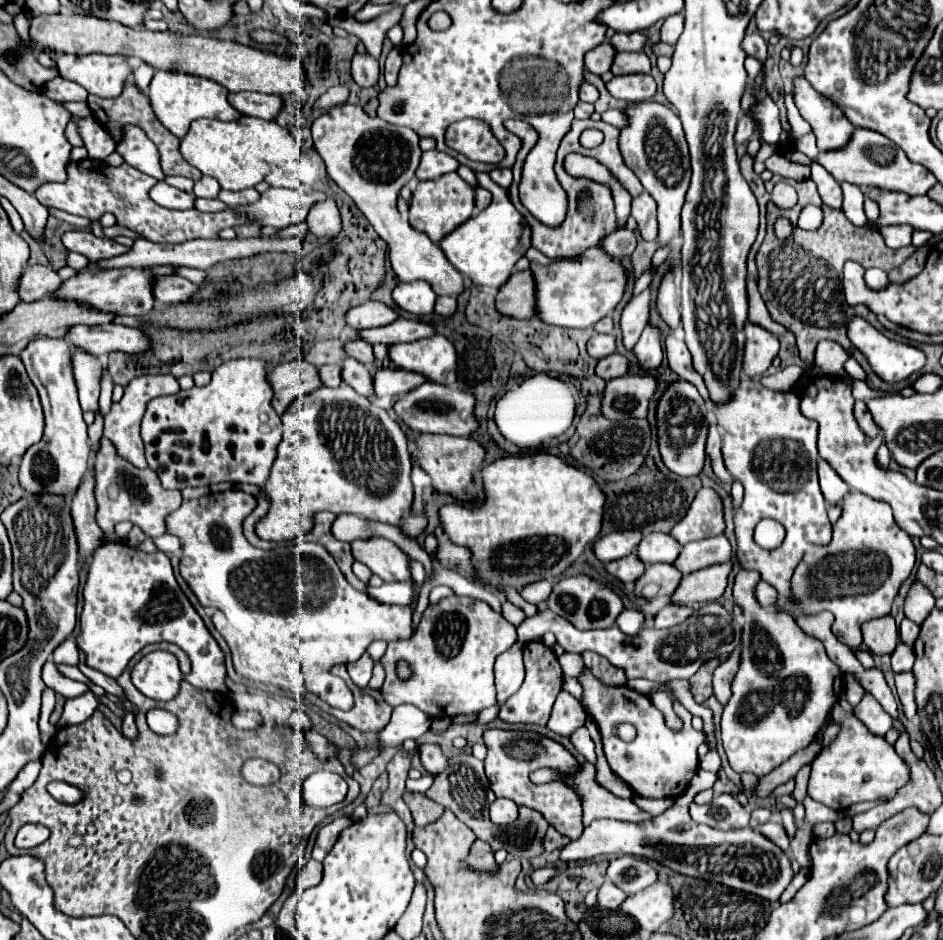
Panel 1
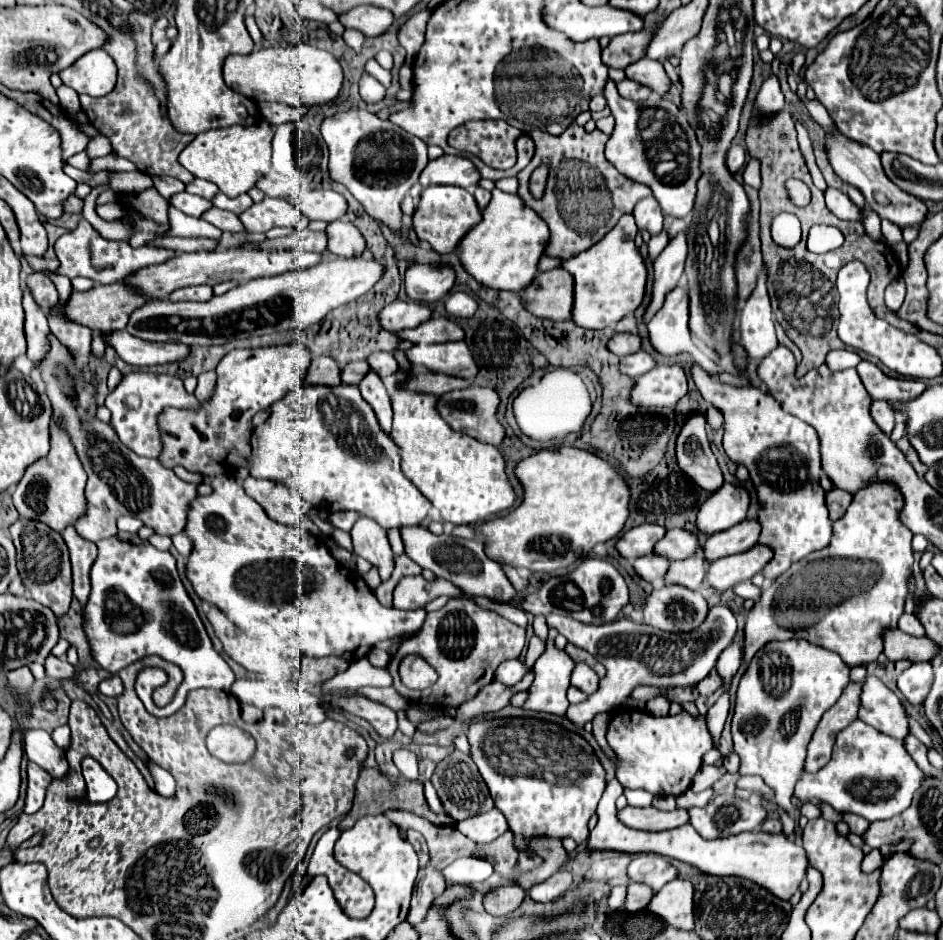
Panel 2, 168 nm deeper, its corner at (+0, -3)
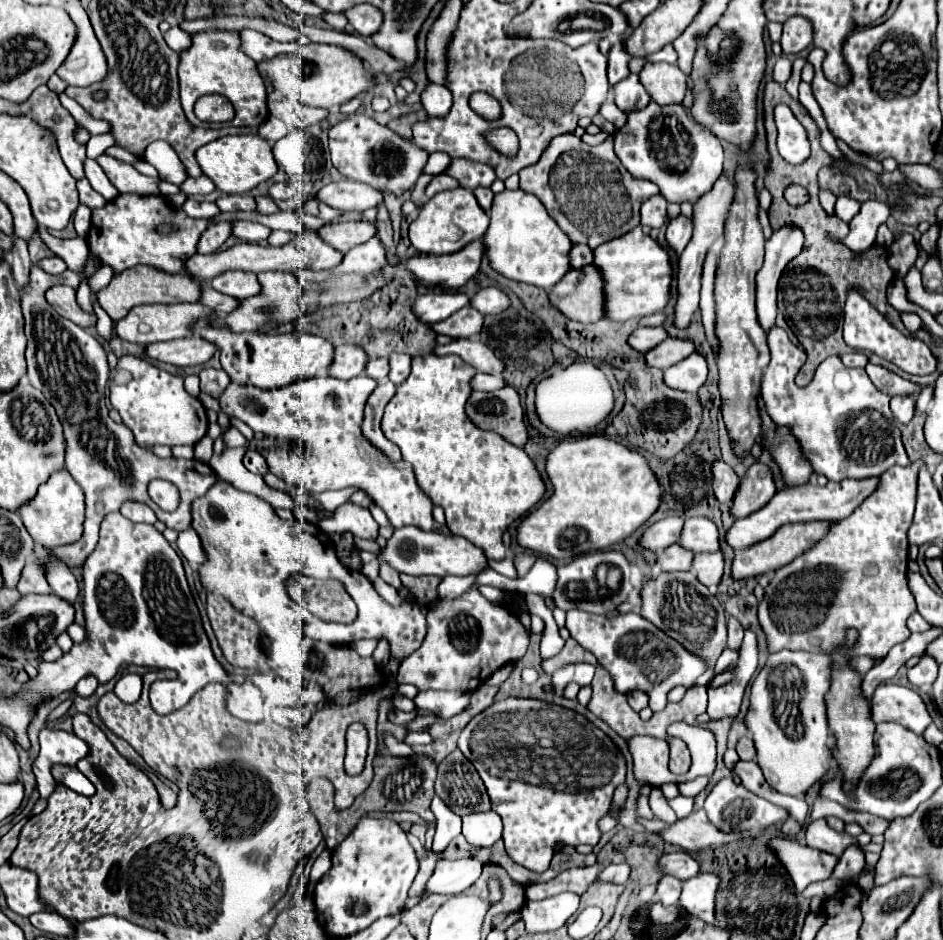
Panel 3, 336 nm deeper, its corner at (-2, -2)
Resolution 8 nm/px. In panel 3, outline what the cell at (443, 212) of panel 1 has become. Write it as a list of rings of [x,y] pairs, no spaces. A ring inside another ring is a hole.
[[[459,187],[453,191],[441,191],[431,201],[421,207],[419,217],[409,227],[411,245],[421,253],[433,255],[449,255],[461,251],[475,239],[481,239],[489,227],[489,215],[477,205],[471,189]]]

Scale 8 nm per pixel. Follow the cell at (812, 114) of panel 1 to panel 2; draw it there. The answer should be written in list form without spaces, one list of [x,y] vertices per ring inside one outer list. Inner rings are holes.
[[[833,128],[833,132],[825,132],[825,152],[827,152],[827,158],[829,158],[829,164],[831,168],[835,170],[835,174],[851,184],[851,186],[857,186],[863,196],[865,196],[865,202],[867,206],[877,212],[881,218],[897,224],[899,228],[903,226],[921,226],[923,220],[927,218],[927,206],[923,200],[903,192],[901,188],[897,188],[885,174],[883,174],[883,168],[881,168],[881,162],[879,162],[879,154],[867,146],[863,146],[861,142],[851,142],[851,138],[843,138],[843,134],[837,132],[837,128]]]

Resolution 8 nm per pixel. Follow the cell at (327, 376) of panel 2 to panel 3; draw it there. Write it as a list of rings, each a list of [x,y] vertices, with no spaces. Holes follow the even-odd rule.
[[[341,345],[335,349],[335,361],[329,367],[329,375],[337,379],[353,379],[365,373],[367,355],[359,345]]]

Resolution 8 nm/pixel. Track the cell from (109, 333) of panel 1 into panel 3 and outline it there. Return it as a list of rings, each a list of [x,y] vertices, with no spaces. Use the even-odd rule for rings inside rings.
[[[191,335],[185,339],[167,341],[167,343],[153,343],[145,349],[147,349],[147,355],[153,359],[159,359],[163,363],[171,363],[177,367],[187,367],[187,365],[207,363],[215,355],[217,345]]]

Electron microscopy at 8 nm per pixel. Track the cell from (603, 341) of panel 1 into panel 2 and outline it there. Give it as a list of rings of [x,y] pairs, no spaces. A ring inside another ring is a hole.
[[[615,334],[607,342],[607,350],[611,350],[617,356],[629,356],[639,350],[639,336],[635,334]]]

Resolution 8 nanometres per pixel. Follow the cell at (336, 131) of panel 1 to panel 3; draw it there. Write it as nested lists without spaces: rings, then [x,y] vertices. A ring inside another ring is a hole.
[[[357,113],[343,119],[335,127],[331,127],[329,151],[331,151],[333,165],[343,177],[361,181],[361,183],[369,183],[393,195],[403,195],[415,185],[429,157],[427,151],[419,149],[411,141],[405,141],[403,137],[393,133],[389,127],[383,127],[375,119],[367,115],[357,115]]]

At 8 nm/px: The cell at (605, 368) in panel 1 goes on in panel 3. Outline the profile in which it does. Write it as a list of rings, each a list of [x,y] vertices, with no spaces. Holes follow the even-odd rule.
[[[669,337],[661,345],[651,349],[649,353],[645,353],[645,359],[647,359],[647,365],[651,365],[651,367],[667,369],[667,367],[683,361],[685,357],[689,357],[693,351],[695,351],[695,343],[691,339]]]

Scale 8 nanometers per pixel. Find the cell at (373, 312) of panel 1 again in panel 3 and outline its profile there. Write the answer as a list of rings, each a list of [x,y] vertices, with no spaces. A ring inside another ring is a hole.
[[[425,293],[417,297],[413,311],[423,323],[439,323],[469,305],[469,301],[471,297],[465,293]]]

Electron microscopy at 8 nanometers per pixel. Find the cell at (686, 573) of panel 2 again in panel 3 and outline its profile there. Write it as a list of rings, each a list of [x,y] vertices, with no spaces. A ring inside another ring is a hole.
[[[697,553],[693,561],[693,571],[697,573],[699,581],[707,587],[717,587],[721,583],[725,569],[723,553]]]

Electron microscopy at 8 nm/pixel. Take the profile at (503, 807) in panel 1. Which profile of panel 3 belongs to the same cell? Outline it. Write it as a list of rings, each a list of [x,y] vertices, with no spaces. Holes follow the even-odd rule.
[[[495,811],[469,813],[463,817],[463,835],[475,847],[491,847],[501,839],[501,817]]]

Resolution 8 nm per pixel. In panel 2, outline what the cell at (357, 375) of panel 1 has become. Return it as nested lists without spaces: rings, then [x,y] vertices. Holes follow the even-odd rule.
[[[375,372],[367,374],[367,378],[359,382],[359,392],[373,406],[381,428],[385,432],[391,432],[391,402],[381,378]]]

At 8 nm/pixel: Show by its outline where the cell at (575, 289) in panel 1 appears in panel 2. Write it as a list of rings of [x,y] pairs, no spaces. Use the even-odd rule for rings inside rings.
[[[625,214],[623,218],[619,218],[617,226],[609,230],[609,234],[603,236],[595,246],[573,256],[571,260],[563,260],[561,268],[573,274],[575,282],[575,306],[571,320],[577,326],[589,330],[613,326],[641,304],[647,270],[639,250],[635,248],[635,236],[637,224],[633,220],[633,214]]]

